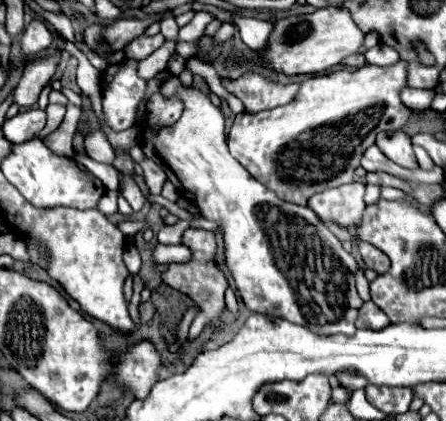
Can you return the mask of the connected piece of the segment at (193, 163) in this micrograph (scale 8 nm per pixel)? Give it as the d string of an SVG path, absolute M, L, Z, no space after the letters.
M171 76L163 84L161 92L165 96L179 94L185 108L181 118L173 126L161 128L157 134L149 134L147 130L143 130L143 148L151 142L153 150L157 152L155 156L161 158L165 166L163 170L167 172L179 194L191 198L199 210L203 208L201 216L205 220L219 222L225 244L225 266L229 268L237 284L243 304L253 312L285 318L293 324L307 326L311 332L317 334L355 334L357 312L363 304L355 288L355 272L359 270L357 260L343 250L335 234L319 220L319 216L309 206L299 206L277 198L261 182L251 178L251 174L231 156L225 138L225 116L209 100L209 96L195 88L181 88L175 76Z

